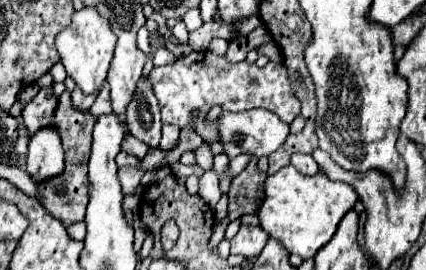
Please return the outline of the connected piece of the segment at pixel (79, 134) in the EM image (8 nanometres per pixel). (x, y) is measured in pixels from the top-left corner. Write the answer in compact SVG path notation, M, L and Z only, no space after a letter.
M65 90L58 97L58 106L54 113L54 120L63 140L63 150L65 150L65 170L59 176L53 176L51 180L43 180L37 184L39 190L39 202L51 216L61 220L65 226L73 222L81 222L85 218L85 206L87 206L87 196L89 196L89 180L87 180L87 160L91 152L91 132L95 124L95 116L89 112L79 112L71 108L71 98L69 92Z

